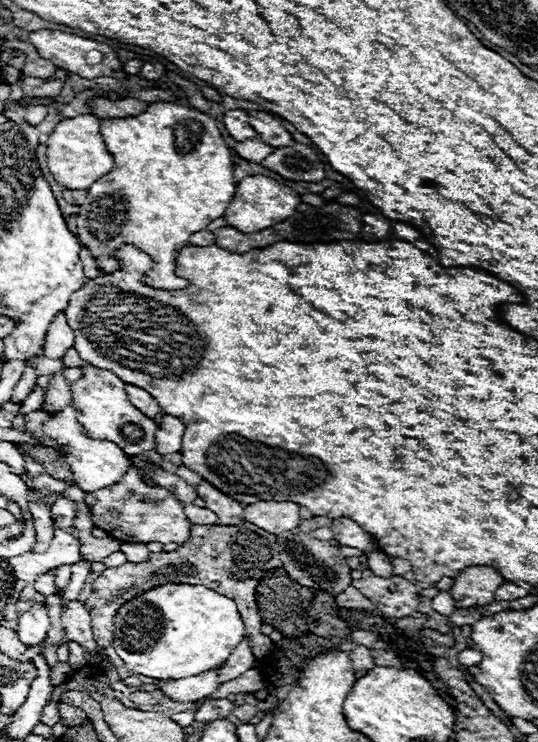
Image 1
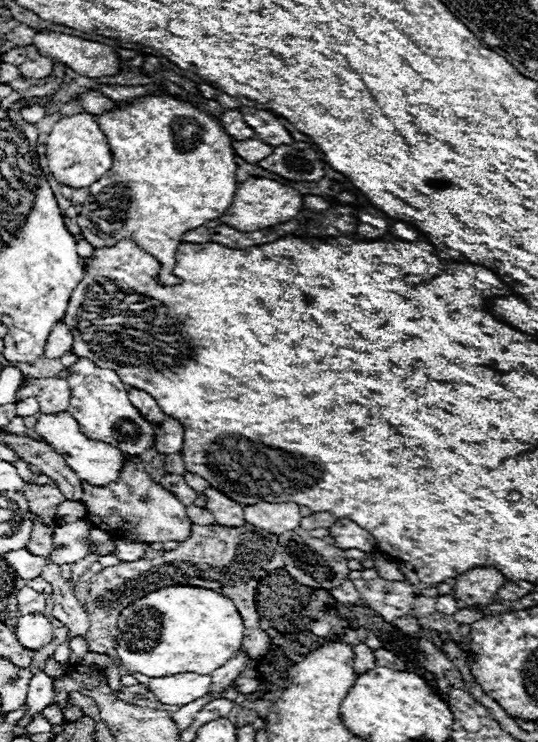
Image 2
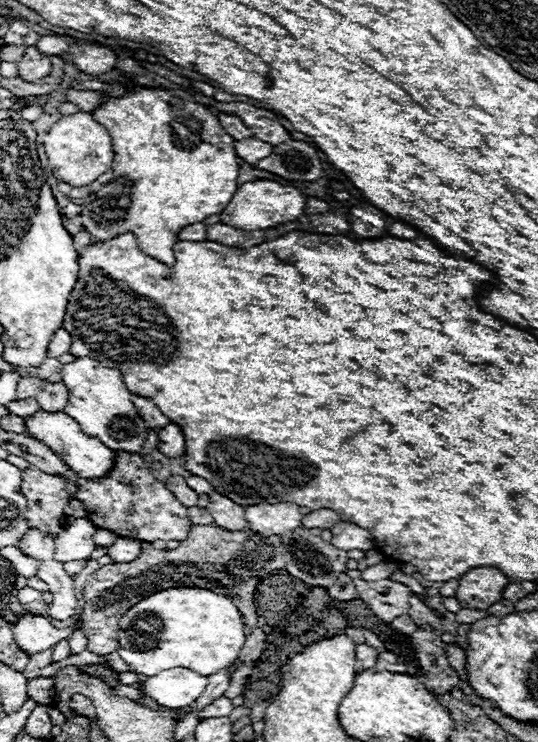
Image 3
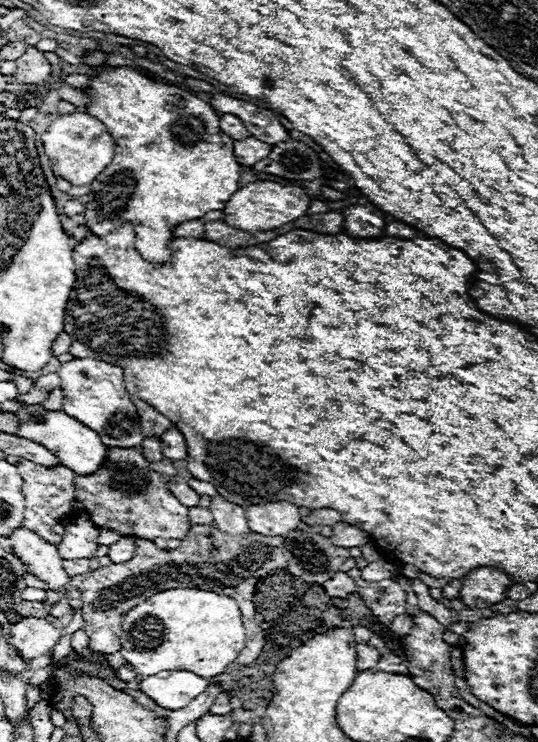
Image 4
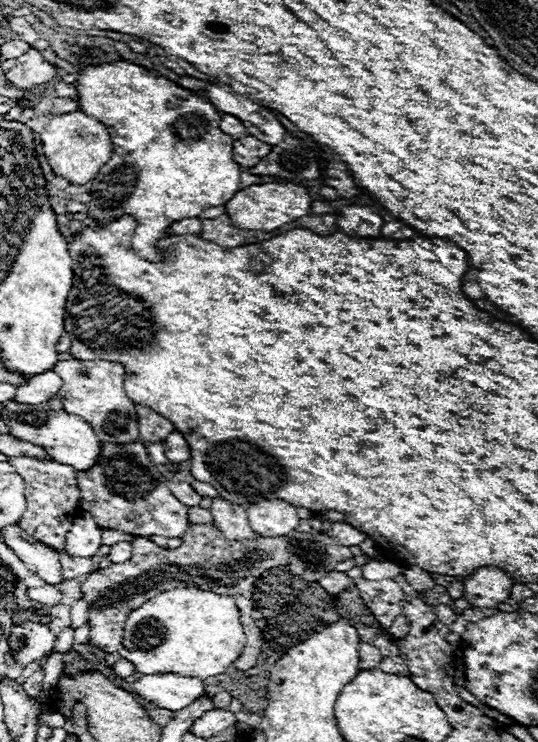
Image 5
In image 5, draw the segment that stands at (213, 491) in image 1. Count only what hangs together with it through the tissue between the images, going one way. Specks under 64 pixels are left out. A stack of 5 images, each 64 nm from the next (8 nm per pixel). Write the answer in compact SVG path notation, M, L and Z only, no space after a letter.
M214 498L212 506L210 506L212 518L214 518L214 526L232 540L248 540L254 538L256 534L250 530L248 526L248 518L246 518L246 510L238 504L232 504L224 498Z

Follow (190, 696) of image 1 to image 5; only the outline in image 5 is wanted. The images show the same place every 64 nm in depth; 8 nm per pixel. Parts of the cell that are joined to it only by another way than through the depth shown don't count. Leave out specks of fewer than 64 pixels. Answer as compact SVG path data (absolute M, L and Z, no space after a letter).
M172 672L142 676L134 686L134 694L144 702L154 702L158 708L182 710L204 694L204 682L192 676L180 676Z

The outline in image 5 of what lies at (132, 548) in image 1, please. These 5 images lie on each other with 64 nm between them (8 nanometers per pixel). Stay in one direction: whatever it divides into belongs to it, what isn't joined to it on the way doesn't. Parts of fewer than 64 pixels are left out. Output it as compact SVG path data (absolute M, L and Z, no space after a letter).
M118 542L112 546L108 560L120 564L120 562L126 562L130 556L132 556L132 542Z

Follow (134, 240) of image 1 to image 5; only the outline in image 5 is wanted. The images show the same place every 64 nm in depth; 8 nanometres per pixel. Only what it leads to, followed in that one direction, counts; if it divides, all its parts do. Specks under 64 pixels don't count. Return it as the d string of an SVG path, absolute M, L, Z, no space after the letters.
M112 62L100 66L84 66L74 84L80 94L82 112L98 118L110 132L114 142L114 156L92 186L96 196L88 202L88 216L96 222L114 222L124 214L134 216L138 222L134 236L134 250L152 262L160 262L162 254L156 242L166 236L166 230L184 218L198 218L200 212L212 206L224 206L236 192L240 182L240 164L232 158L234 138L220 130L220 112L206 100L194 96L190 90L176 86L168 78L158 76L132 62Z

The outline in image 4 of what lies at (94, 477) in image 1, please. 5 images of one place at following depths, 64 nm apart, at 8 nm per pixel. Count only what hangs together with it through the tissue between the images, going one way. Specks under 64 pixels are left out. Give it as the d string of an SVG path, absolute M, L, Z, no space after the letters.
M38 404L38 406L30 406L26 410L14 412L14 414L20 420L18 436L26 436L28 440L34 440L34 442L50 448L50 452L54 452L54 456L58 456L58 460L62 460L62 464L68 466L72 472L76 472L80 476L88 476L102 468L108 448L100 442L100 436L96 432L90 432L90 428L86 428L84 424L80 424L72 416L68 416L66 412L62 412L62 410L52 412Z

